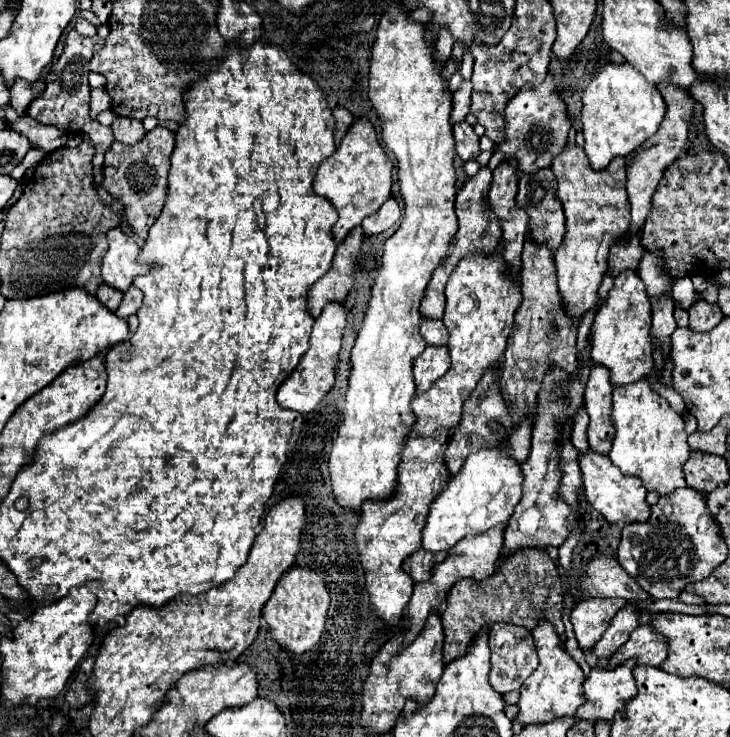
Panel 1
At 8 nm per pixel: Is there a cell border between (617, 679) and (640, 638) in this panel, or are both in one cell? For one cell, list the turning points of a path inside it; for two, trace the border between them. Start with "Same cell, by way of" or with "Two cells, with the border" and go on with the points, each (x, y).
Two cells, with the border (610, 658), (611, 663), (607, 665), (607, 669), (609, 670), (614, 669), (617, 665), (624, 664), (626, 660), (631, 659), (636, 660), (637, 665)

